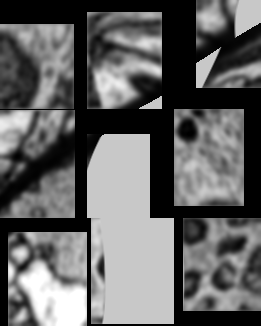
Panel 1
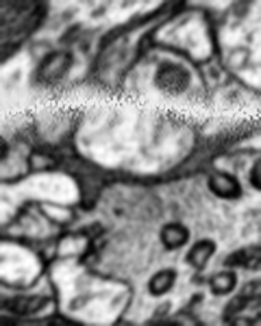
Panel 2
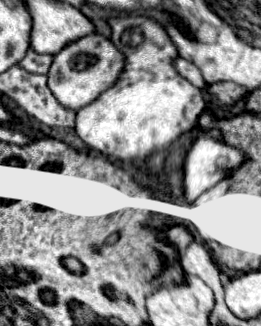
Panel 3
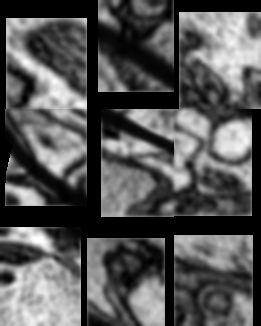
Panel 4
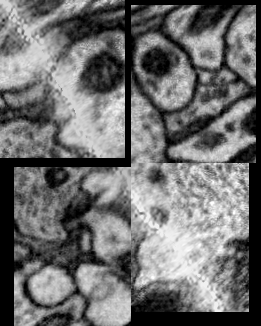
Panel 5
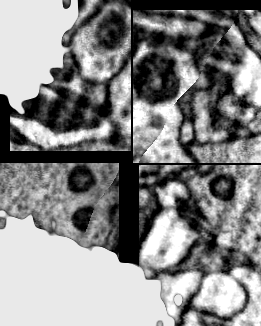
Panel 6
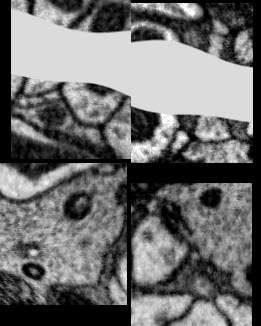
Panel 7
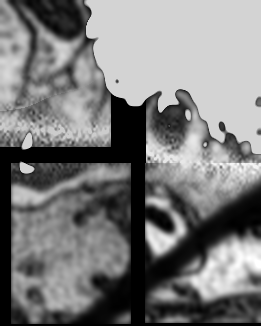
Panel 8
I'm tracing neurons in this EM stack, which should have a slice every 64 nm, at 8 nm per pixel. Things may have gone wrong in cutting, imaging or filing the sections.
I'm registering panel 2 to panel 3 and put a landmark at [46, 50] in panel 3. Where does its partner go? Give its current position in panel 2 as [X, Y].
[203, 63]

